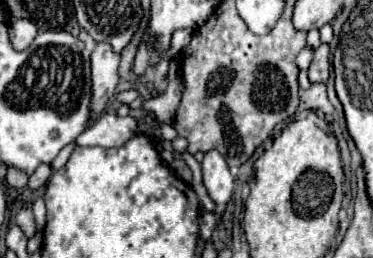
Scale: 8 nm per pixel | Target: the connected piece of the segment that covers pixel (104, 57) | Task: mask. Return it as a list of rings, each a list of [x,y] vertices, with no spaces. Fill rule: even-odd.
[[[98,43],[92,51],[92,101],[90,101],[90,123],[102,115],[114,89],[118,85],[118,63],[120,55],[110,45]]]

